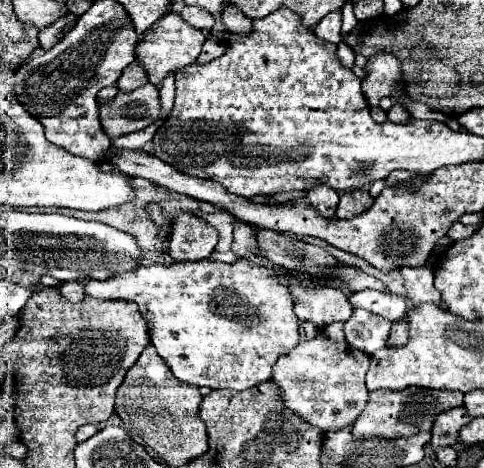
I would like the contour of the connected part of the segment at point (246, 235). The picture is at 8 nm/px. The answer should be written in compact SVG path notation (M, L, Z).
M235 220L233 224L233 252L237 254L237 258L247 258L249 254L255 254L259 258L265 258L259 250L259 244L257 244L257 226L251 226L251 224L245 224L241 220Z

